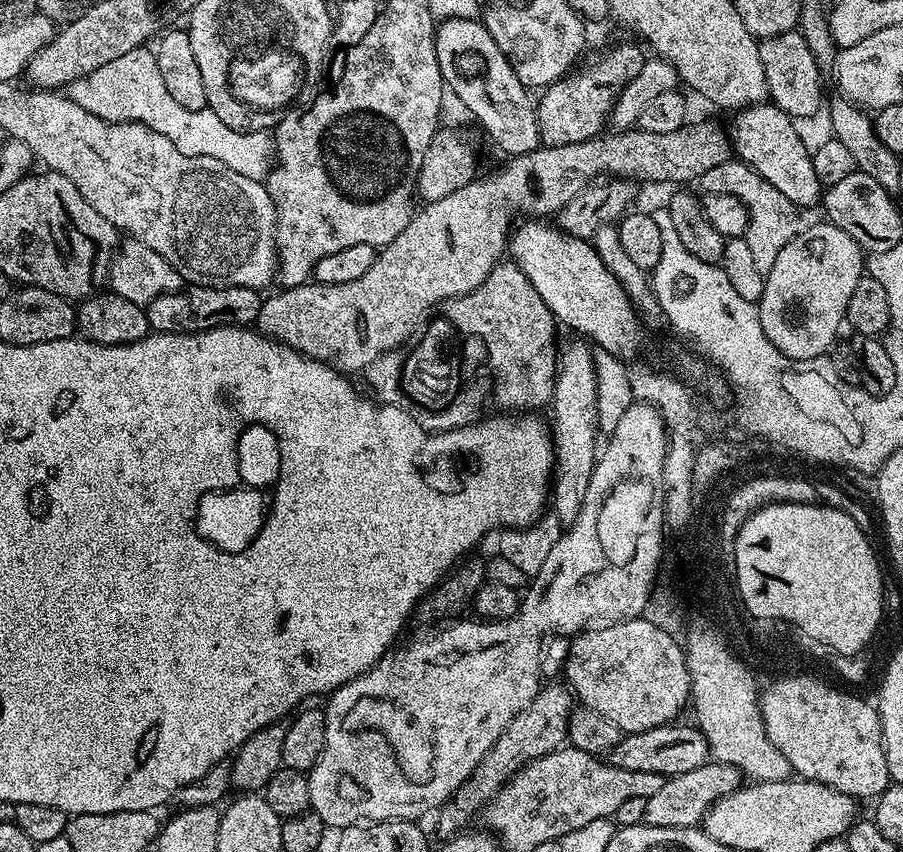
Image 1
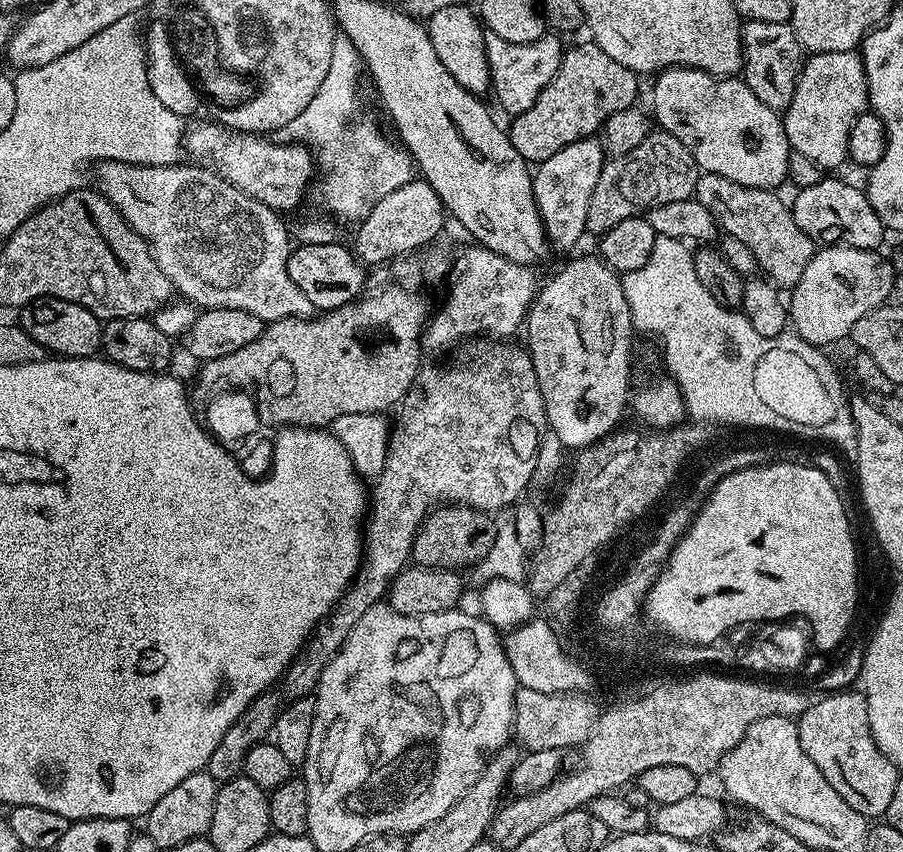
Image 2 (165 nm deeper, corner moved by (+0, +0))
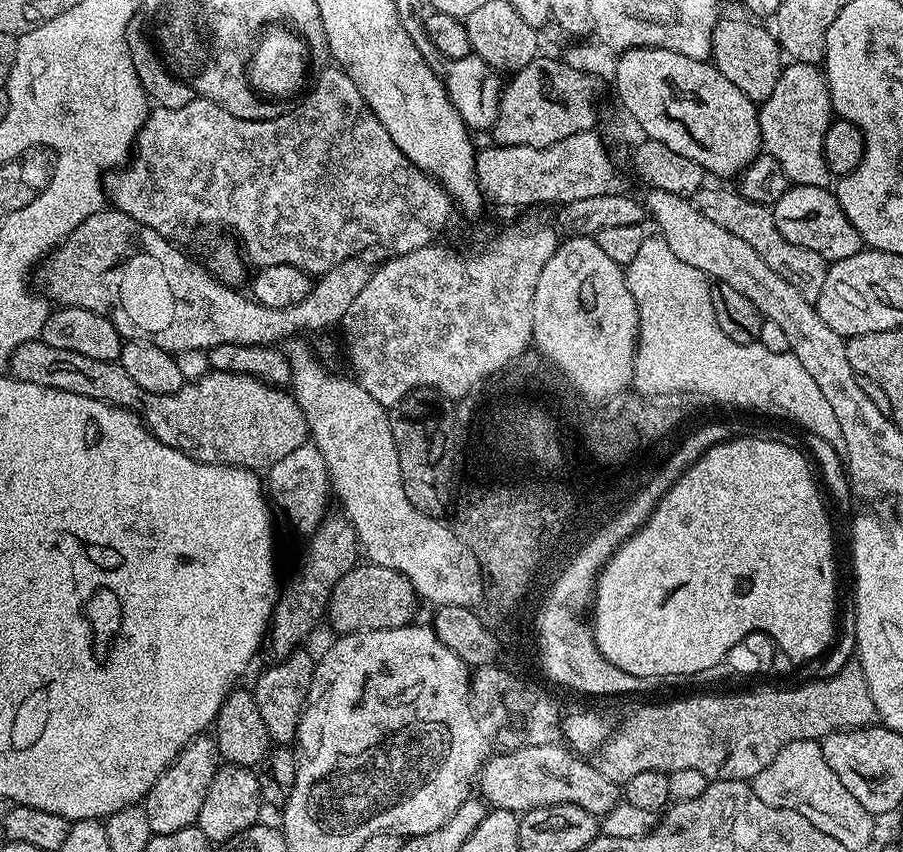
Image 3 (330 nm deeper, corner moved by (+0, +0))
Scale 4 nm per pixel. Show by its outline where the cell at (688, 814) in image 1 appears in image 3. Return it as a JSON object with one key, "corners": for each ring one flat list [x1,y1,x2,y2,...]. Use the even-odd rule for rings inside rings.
{"corners":[[563,743,546,746,519,746,489,755,488,761,480,769,478,792,485,804,492,808,510,810,523,814,542,806,573,804,590,810,598,818,603,818,614,806,621,803,622,788,606,774,597,770,595,763,586,761,570,751]]}

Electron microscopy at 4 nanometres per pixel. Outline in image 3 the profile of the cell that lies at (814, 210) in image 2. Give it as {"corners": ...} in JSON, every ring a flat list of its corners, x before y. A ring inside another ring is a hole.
{"corners":[[792,184,786,194,782,194,782,198,778,198,778,202,771,205,771,210,778,226,778,234,782,234,786,242,794,242,794,246,814,250,814,254,818,254,823,260,831,262,850,258,862,250,860,236,836,201,835,191,818,186]]}

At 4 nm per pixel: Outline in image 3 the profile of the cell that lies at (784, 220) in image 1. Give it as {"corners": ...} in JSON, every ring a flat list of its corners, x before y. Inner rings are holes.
{"corners":[[711,186,701,188,694,197,694,203,699,212,710,218,710,222,718,222,718,226,730,230,730,234,742,238,742,242,754,246,754,250,758,250,758,255,763,261,778,274,782,274,782,278,786,278,786,282,790,282,794,290,801,292,807,300,816,301,822,290,822,282,826,282,829,261,814,254,814,250,794,246,794,242,786,242,786,238,778,234,778,226,774,222,769,205,750,202,741,196,739,191,733,189,731,192,728,188,711,188]]}

